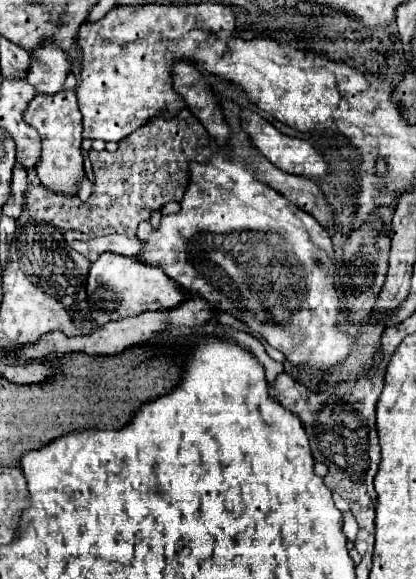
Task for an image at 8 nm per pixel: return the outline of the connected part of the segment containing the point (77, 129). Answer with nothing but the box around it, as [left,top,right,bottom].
[25,90,83,194]

